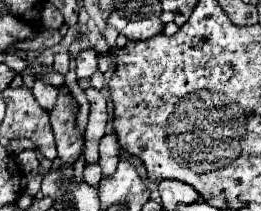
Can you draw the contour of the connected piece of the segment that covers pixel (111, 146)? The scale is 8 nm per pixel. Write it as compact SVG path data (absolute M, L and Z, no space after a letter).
M106 134L102 140L100 140L100 168L102 168L102 176L108 178L116 172L116 166L118 166L118 160L120 160L120 148L118 148L118 138L114 134Z

